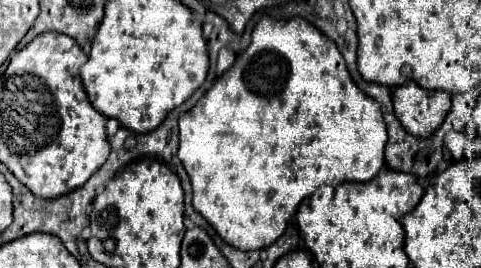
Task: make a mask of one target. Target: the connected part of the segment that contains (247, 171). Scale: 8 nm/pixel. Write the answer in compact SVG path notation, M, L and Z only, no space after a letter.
M265 16L259 20L259 24L253 28L253 38L249 48L237 56L235 64L223 72L215 84L199 98L199 102L179 118L179 160L183 162L191 186L193 186L193 206L195 210L219 232L219 236L233 244L239 250L259 250L265 246L271 246L287 228L289 218L297 212L301 200L311 196L319 186L329 184L337 186L343 182L367 182L377 176L381 166L385 164L383 150L387 144L387 128L381 116L379 102L367 96L349 76L345 60L333 40L323 36L313 24L309 24L303 18L291 18L291 20L277 20L271 16Z

